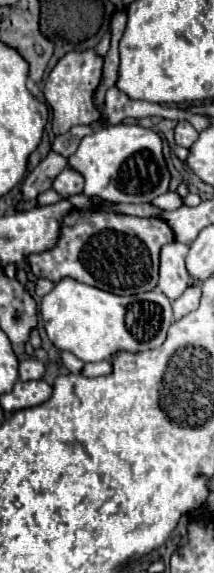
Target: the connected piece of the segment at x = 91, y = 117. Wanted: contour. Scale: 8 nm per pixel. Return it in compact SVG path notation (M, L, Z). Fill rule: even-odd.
M94 50L68 52L48 74L44 84L44 98L52 108L52 130L54 134L66 134L72 126L92 124L100 118L100 112L92 104L92 94L100 84L102 58Z

